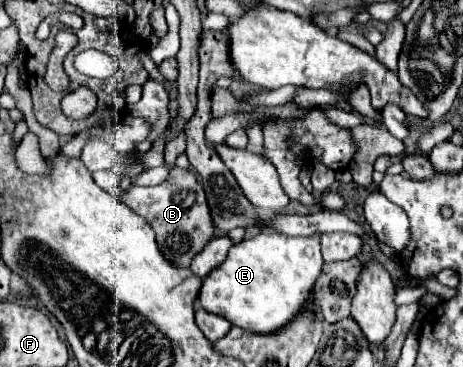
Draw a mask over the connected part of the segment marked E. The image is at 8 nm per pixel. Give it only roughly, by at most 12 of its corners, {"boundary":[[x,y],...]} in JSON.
{"boundary":[[260,232],[202,284],[204,310],[252,334],[314,298],[320,236]]}

